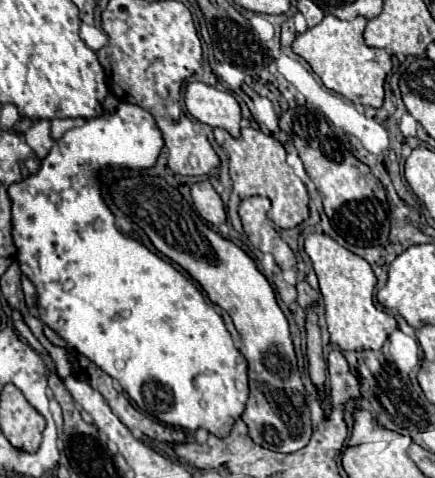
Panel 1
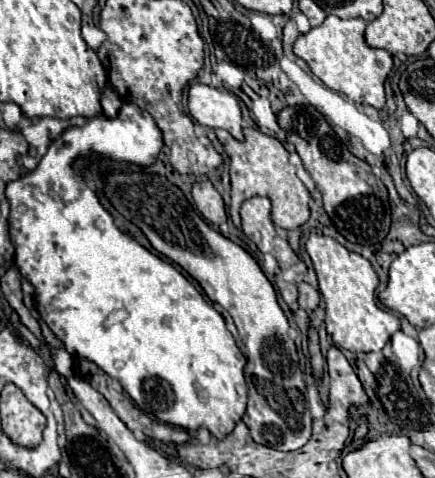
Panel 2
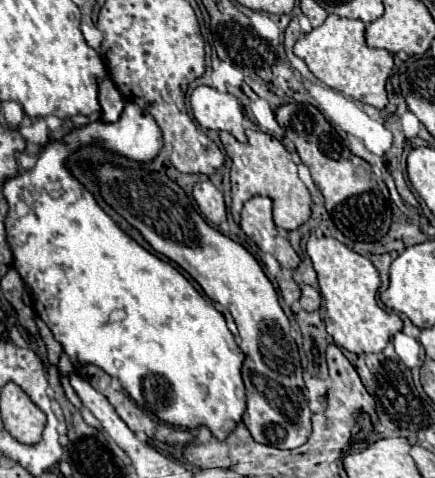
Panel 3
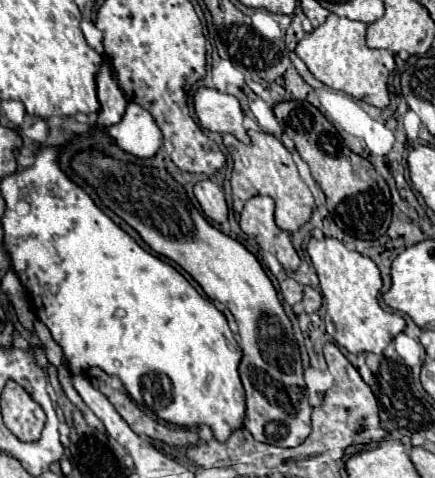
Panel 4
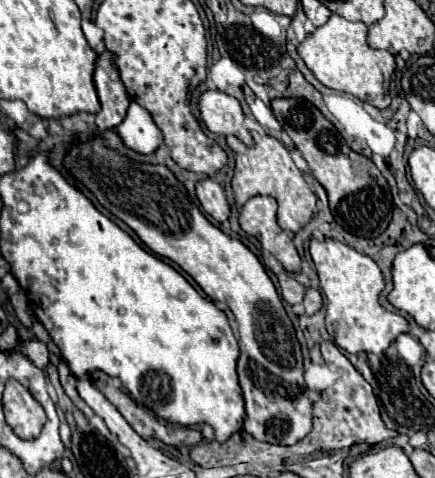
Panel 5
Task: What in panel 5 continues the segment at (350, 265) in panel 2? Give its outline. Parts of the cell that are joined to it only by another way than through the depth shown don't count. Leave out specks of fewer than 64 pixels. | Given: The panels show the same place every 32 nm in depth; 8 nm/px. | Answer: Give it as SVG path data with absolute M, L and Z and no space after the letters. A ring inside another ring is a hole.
M312 238L308 250L320 276L320 290L326 298L326 330L338 348L352 354L382 354L398 334L408 330L404 316L386 312L378 302L378 294L384 290L384 278L378 264L370 256L360 254L332 238Z

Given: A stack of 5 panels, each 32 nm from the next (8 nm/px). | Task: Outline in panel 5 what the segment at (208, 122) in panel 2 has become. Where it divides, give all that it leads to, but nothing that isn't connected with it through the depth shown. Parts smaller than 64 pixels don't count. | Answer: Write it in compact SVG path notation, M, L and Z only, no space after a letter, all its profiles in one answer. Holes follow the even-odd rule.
M206 90L200 94L198 108L200 108L200 120L210 132L222 136L232 134L246 146L252 146L252 136L244 128L242 106L234 96L228 96L220 90Z

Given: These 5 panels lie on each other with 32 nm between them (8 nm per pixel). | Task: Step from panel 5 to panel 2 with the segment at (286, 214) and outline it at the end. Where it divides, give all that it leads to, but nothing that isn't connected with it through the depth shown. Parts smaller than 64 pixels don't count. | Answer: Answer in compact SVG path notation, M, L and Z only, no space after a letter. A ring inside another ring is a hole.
M244 128L244 140L232 138L226 130L216 130L218 142L224 146L224 152L230 156L230 180L232 180L232 202L228 214L238 229L241 229L240 204L252 196L268 196L272 200L270 218L276 226L292 230L302 226L310 218L310 194L302 180L296 176L294 166L288 162L288 152L282 142L266 136L256 128Z

